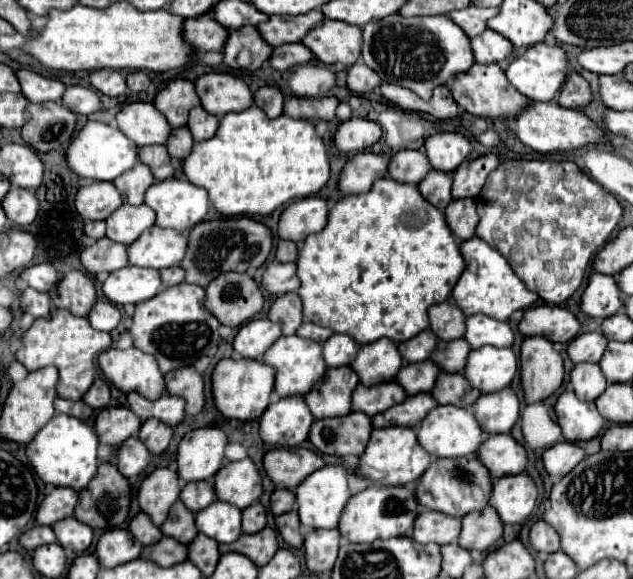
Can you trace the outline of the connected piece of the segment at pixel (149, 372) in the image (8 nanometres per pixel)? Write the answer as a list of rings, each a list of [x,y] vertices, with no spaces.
[[[107,349],[99,355],[99,367],[105,377],[123,393],[137,391],[147,399],[159,399],[165,393],[165,375],[153,355],[131,349]]]

